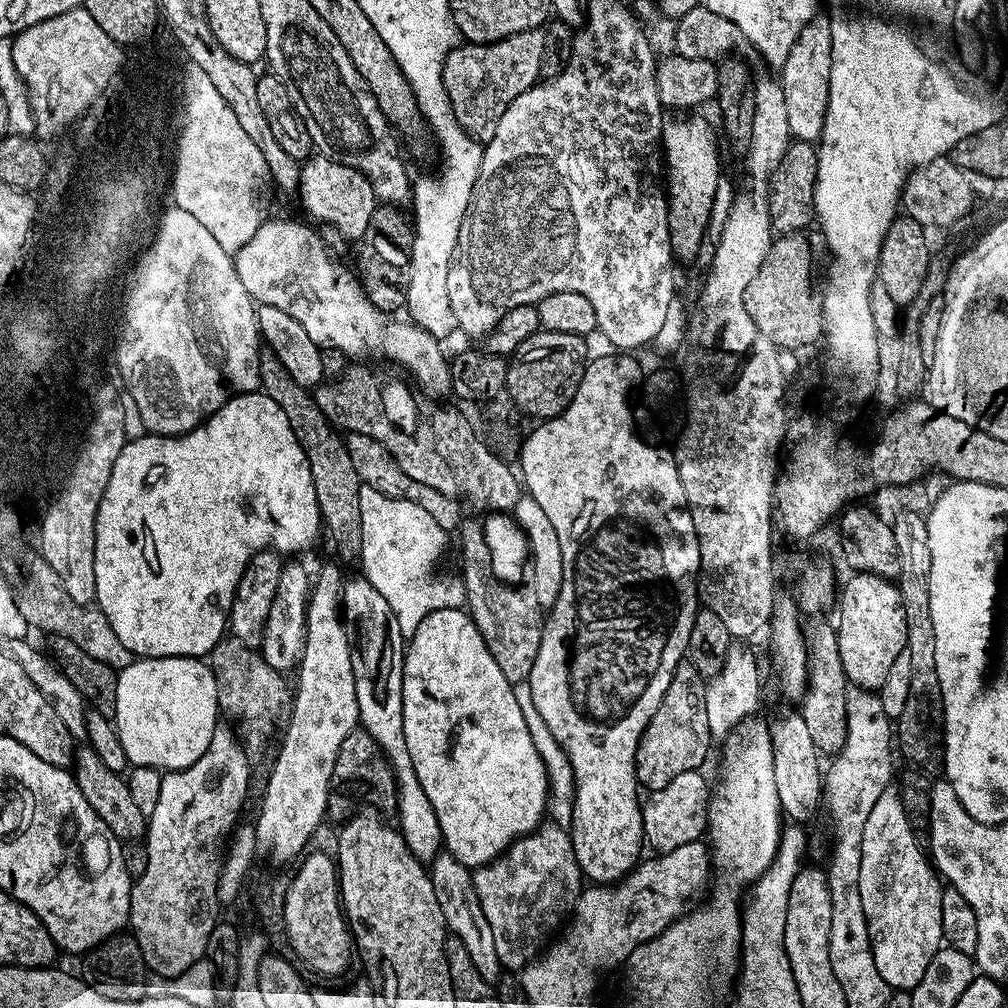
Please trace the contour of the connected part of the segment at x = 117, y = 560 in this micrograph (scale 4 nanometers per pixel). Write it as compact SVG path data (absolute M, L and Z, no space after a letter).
M263 391L242 392L227 400L215 414L208 417L199 428L193 428L182 436L157 436L145 434L136 440L125 443L123 450L112 467L110 480L104 491L102 502L96 514L96 549L94 550L94 582L96 600L101 612L106 614L118 642L130 650L133 657L149 656L194 656L204 658L212 647L225 639L228 613L232 611L232 600L236 596L236 587L247 570L252 556L256 552L271 550L277 554L284 552L304 552L316 544L322 533L321 514L314 494L314 482L310 466L298 438L286 422L286 414L278 410L276 403Z

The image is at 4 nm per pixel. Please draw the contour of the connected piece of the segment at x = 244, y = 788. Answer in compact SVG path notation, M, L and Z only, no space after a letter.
M231 727L211 729L208 745L203 745L198 762L189 768L168 770L162 775L162 794L158 806L148 820L146 845L149 861L142 876L134 880L130 898L128 924L130 932L141 947L149 973L160 978L180 976L190 966L205 959L207 940L218 923L216 891L220 881L220 865L226 852L226 841L237 827L236 819L244 808L248 796L249 753Z

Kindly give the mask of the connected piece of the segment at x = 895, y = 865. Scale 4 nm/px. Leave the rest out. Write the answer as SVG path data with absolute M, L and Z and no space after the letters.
M889 786L874 802L870 818L862 826L862 866L858 866L858 894L862 894L862 910L866 914L866 926L870 934L870 946L874 954L874 966L878 974L892 990L911 990L922 982L926 966L934 954L944 944L944 927L942 926L942 880L934 871L929 857L920 849L916 841L917 833L906 818L897 789Z

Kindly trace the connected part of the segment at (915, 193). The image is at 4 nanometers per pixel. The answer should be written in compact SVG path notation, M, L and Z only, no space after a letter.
M951 158L931 160L921 168L911 172L904 183L902 197L903 211L914 222L918 222L926 230L932 228L948 228L956 224L972 208L975 200L988 200L998 188L997 181L991 180L977 172L966 172L954 163Z

